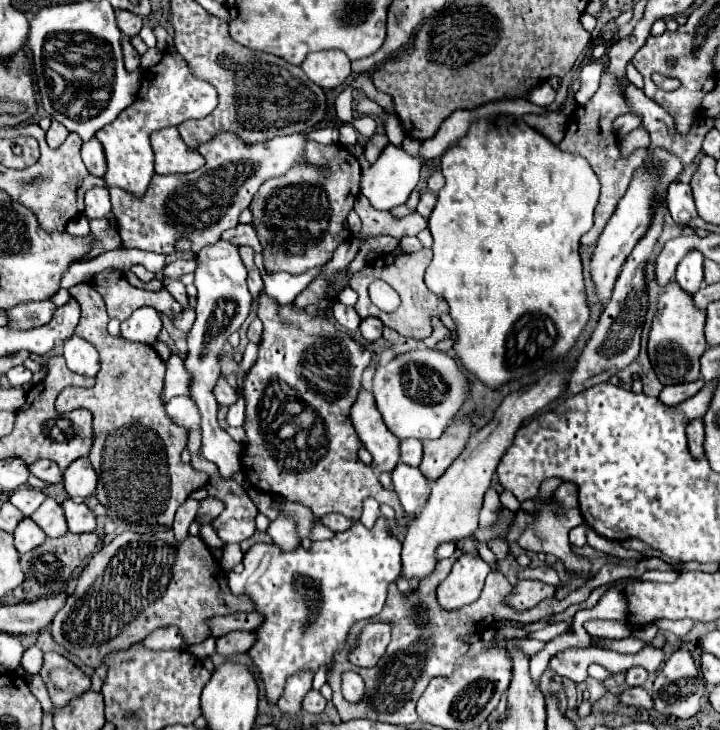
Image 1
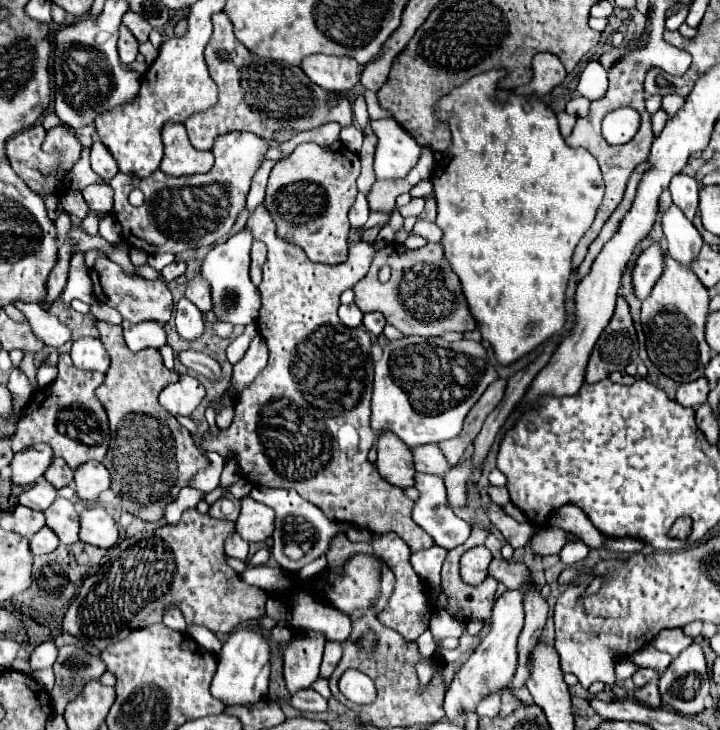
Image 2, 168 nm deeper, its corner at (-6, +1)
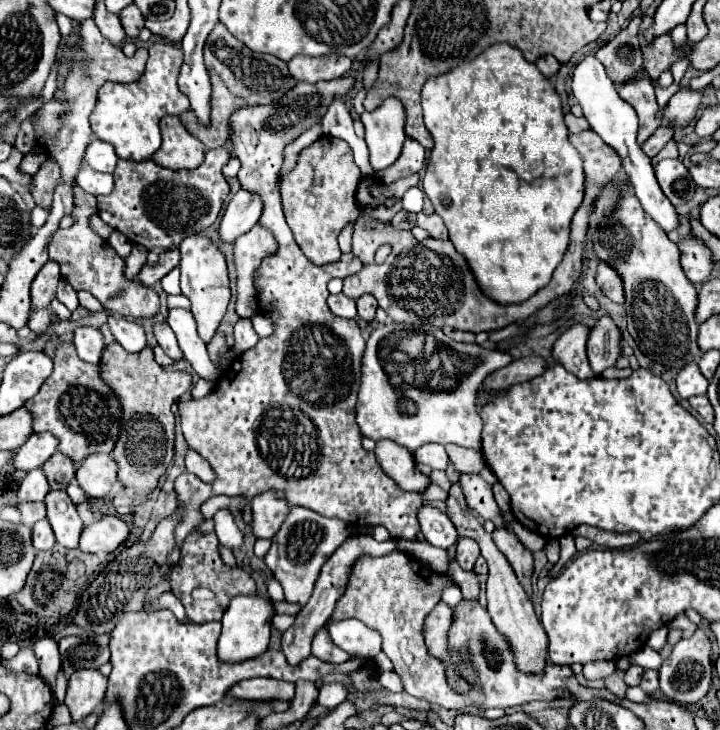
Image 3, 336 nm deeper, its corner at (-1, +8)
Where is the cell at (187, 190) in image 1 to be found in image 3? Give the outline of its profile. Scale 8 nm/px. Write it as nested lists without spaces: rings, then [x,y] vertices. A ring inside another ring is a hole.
[[[227,146],[207,150],[199,168],[177,172],[157,166],[153,160],[145,160],[141,164],[133,160],[119,160],[113,172],[113,192],[107,196],[97,196],[99,216],[113,230],[125,234],[131,244],[141,244],[147,250],[177,248],[181,240],[201,234],[217,220],[219,210],[229,194],[229,184],[221,172],[229,158],[231,154]]]

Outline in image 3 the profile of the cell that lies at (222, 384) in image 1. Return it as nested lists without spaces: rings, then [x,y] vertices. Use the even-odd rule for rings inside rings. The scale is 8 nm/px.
[[[155,324],[155,336],[157,336],[157,342],[159,342],[159,346],[163,348],[163,352],[165,352],[169,358],[177,360],[177,358],[179,358],[179,344],[177,344],[177,340],[175,340],[173,330],[171,330],[167,324]]]

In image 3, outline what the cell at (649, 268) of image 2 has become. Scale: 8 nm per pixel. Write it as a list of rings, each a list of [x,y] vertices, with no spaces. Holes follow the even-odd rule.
[[[601,262],[597,268],[597,284],[603,288],[605,296],[617,304],[625,302],[625,290],[623,290],[623,280],[619,272],[609,264]]]

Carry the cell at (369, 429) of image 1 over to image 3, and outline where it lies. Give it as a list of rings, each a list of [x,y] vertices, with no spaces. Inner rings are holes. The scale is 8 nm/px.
[[[379,440],[375,448],[377,462],[381,470],[393,478],[393,482],[407,492],[423,492],[429,486],[429,478],[415,466],[413,454],[405,446],[393,440]]]

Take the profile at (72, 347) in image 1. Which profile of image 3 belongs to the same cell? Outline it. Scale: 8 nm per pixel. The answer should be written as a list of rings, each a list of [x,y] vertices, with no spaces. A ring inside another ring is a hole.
[[[81,326],[81,328],[75,330],[73,346],[75,346],[81,360],[91,362],[91,364],[99,364],[105,342],[103,342],[103,336],[101,336],[101,332],[97,328]]]

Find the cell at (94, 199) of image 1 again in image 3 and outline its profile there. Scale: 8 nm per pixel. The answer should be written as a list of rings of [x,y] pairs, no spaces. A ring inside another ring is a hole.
[[[89,166],[83,168],[77,178],[75,178],[77,186],[87,192],[87,194],[93,194],[93,196],[99,196],[99,194],[109,194],[113,190],[113,176],[111,174],[103,174],[103,172],[95,172],[91,170]]]

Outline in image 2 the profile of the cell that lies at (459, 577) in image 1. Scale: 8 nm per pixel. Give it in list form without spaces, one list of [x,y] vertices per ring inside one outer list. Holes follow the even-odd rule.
[[[484,545],[468,549],[462,555],[462,561],[460,561],[462,581],[468,583],[468,585],[482,583],[488,577],[488,565],[490,565],[490,561],[492,561],[492,553]]]

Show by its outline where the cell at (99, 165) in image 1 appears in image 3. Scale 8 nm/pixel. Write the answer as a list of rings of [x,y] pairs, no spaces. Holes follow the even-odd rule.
[[[93,140],[89,146],[87,146],[87,152],[85,152],[85,162],[97,170],[97,172],[113,172],[115,170],[115,164],[117,164],[117,154],[113,150],[111,144],[105,144],[103,140]]]

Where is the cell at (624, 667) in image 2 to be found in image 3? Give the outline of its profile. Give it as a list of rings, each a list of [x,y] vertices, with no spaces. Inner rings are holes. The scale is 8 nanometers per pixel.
[[[643,646],[637,652],[633,652],[629,656],[629,660],[631,660],[631,664],[639,664],[643,668],[659,668],[661,666],[659,652],[653,650],[653,648],[649,648],[649,646]]]

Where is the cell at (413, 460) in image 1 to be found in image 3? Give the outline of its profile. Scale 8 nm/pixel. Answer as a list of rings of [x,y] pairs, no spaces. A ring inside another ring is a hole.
[[[433,442],[417,448],[417,452],[413,456],[419,464],[427,464],[435,470],[445,470],[447,464],[449,464],[449,456],[447,456],[445,448],[441,444],[433,444]]]

